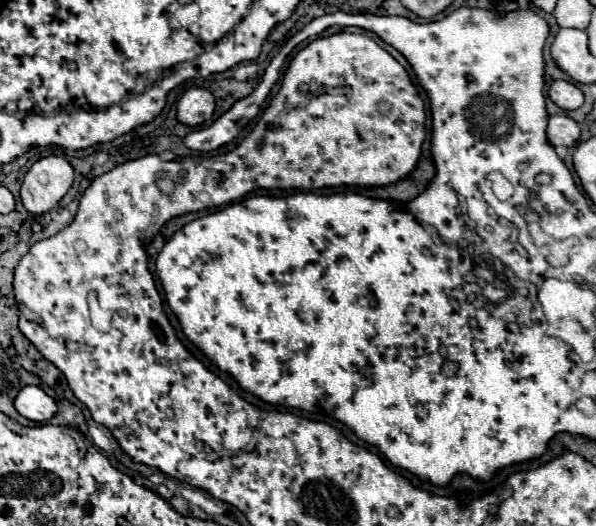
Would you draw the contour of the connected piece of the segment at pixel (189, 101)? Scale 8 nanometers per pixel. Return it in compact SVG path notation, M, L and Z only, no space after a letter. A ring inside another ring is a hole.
M191 87L183 93L177 105L177 119L185 125L197 127L213 117L215 111L215 99L209 89L203 87Z

